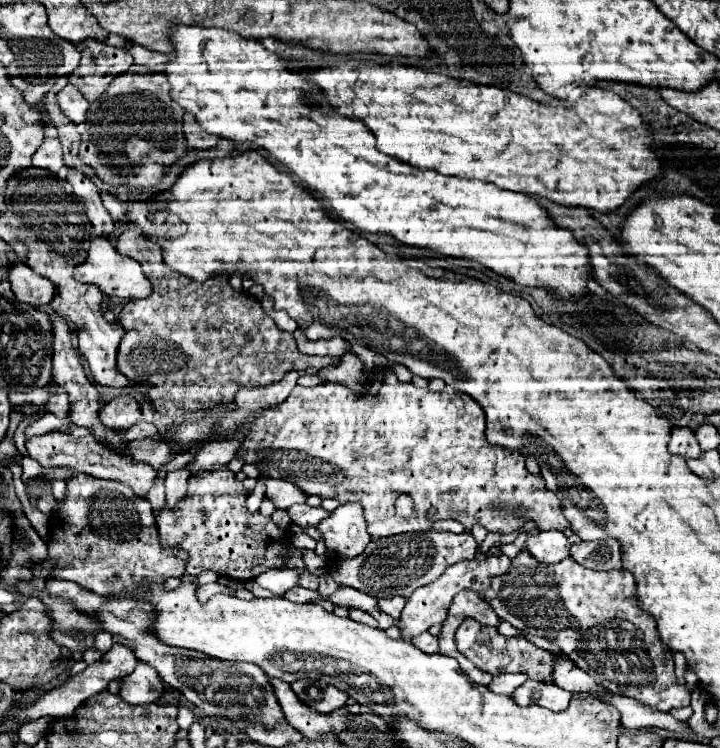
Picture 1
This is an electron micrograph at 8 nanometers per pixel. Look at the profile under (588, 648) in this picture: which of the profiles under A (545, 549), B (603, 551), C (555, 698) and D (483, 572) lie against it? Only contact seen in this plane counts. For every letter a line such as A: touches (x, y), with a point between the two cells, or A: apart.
A: touches (541, 562)
B: touches (589, 567)
C: apart
D: touches (497, 576)

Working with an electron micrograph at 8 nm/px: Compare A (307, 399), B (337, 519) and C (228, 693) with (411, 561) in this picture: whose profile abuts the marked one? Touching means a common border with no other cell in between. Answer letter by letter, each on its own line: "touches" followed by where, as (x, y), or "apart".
A: touches (400, 534)
B: touches (354, 555)
C: apart

